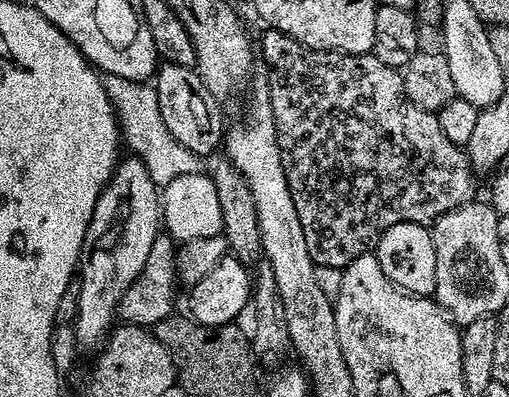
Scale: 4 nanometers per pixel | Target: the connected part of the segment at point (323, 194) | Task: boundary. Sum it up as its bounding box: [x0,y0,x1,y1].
[264,30,477,270]

